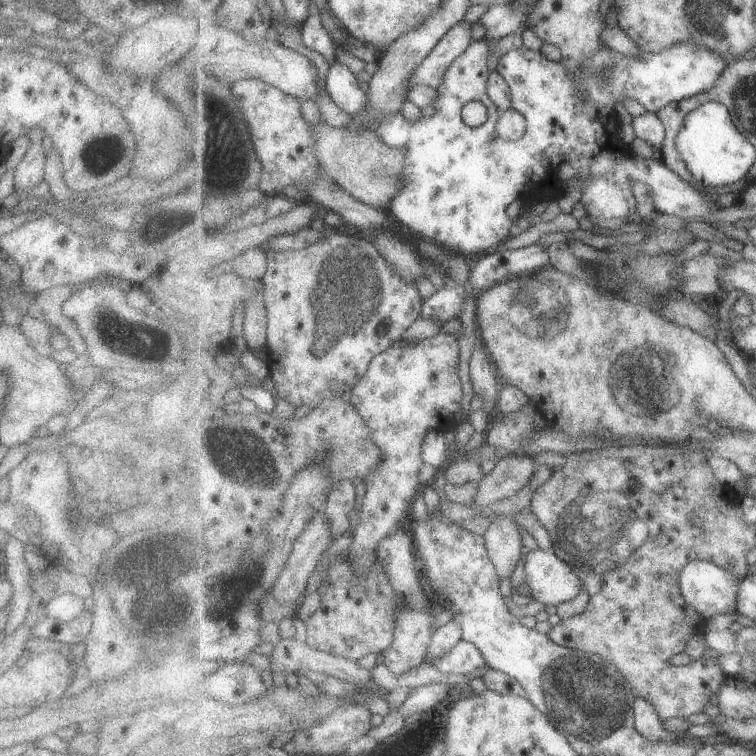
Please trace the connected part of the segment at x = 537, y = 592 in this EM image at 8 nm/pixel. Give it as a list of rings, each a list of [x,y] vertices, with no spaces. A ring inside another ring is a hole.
[[[532,550],[527,556],[526,572],[532,586],[532,598],[547,606],[559,607],[574,600],[584,588],[584,580],[572,570],[572,566],[555,552]]]

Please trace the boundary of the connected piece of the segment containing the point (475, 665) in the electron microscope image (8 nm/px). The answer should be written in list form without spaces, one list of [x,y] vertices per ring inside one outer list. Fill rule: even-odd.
[[[465,639],[460,641],[458,646],[452,648],[450,654],[444,654],[436,660],[436,668],[446,674],[458,674],[468,676],[474,674],[478,668],[486,668],[486,655],[476,644]]]

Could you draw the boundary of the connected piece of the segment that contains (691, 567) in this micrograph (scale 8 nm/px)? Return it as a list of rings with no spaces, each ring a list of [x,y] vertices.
[[[698,559],[688,563],[682,575],[684,596],[688,604],[694,607],[708,621],[711,617],[720,614],[732,614],[739,610],[740,589],[743,581],[730,572],[728,568],[722,568],[720,563]]]

